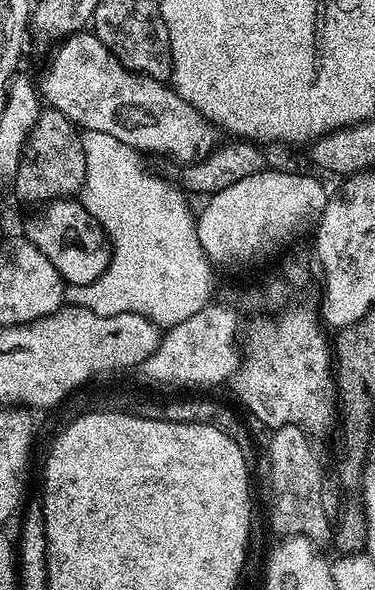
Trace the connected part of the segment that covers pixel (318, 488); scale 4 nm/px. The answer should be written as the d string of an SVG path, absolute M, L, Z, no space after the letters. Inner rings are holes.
M285 424L270 434L268 462L270 464L270 524L279 537L303 536L308 540L329 541L332 518L326 513L322 497L324 470L311 444L309 433L298 424Z

